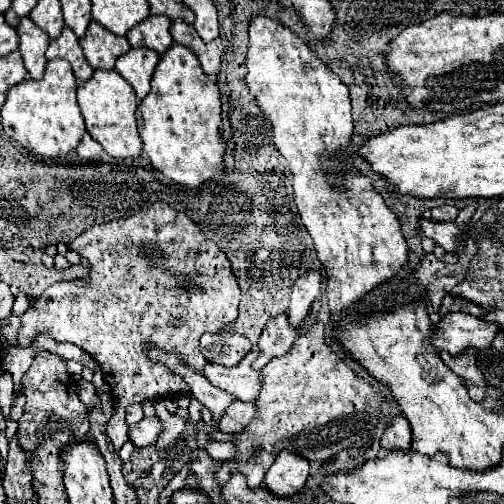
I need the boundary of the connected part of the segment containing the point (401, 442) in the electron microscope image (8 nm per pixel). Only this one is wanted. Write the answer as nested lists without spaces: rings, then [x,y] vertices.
[[[397,415],[393,419],[393,423],[387,427],[387,431],[383,433],[381,447],[387,453],[391,453],[391,451],[403,451],[403,449],[411,447],[411,439],[413,439],[413,433],[411,433],[409,421],[405,417]]]

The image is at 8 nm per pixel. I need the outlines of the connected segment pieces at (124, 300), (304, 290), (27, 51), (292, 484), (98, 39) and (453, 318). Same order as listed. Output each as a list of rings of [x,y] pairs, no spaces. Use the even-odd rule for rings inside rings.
[[[155,201],[153,205],[137,211],[131,217],[93,225],[77,239],[73,239],[69,247],[91,263],[91,273],[85,281],[85,289],[81,289],[81,293],[67,293],[67,283],[55,283],[47,287],[43,295],[35,299],[35,305],[21,315],[17,347],[27,347],[35,333],[49,333],[55,341],[75,343],[99,363],[113,397],[113,417],[109,419],[105,433],[111,439],[113,447],[119,451],[123,443],[129,440],[125,421],[127,405],[161,401],[171,395],[175,397],[177,393],[189,391],[189,385],[181,375],[173,373],[167,365],[153,363],[149,359],[145,345],[153,343],[155,349],[177,353],[187,367],[203,371],[207,361],[200,351],[199,337],[205,331],[217,333],[227,323],[233,323],[237,319],[241,289],[237,277],[231,271],[227,255],[211,239],[207,239],[185,213],[177,213],[163,201]]]
[[[309,271],[295,281],[291,303],[287,309],[291,325],[299,325],[305,319],[305,315],[311,309],[311,303],[321,295],[321,281],[323,277],[319,271]]]
[[[23,17],[23,21],[17,27],[17,33],[19,33],[19,43],[21,43],[19,51],[25,61],[25,67],[29,75],[39,81],[47,65],[45,51],[49,47],[49,35],[43,29],[39,29],[29,17]]]
[[[281,451],[265,475],[265,487],[277,497],[295,495],[309,477],[309,461],[297,453]]]
[[[91,23],[87,35],[79,41],[93,69],[115,69],[115,61],[131,49],[127,37],[119,37],[99,23]]]
[[[447,313],[433,337],[439,351],[449,351],[451,355],[459,355],[469,347],[489,349],[495,335],[501,331],[499,323],[487,323],[481,317],[473,317],[469,313]]]

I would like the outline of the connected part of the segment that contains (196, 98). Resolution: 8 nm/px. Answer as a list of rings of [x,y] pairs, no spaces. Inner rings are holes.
[[[173,45],[167,51],[167,55],[161,57],[151,79],[151,91],[137,107],[137,123],[139,123],[141,141],[143,141],[143,151],[147,153],[151,165],[169,179],[193,187],[195,179],[207,181],[224,174],[223,155],[227,151],[227,143],[223,141],[221,93],[217,83],[215,81],[211,83],[211,77],[203,73],[199,59],[195,57],[195,53],[191,53],[191,49]]]

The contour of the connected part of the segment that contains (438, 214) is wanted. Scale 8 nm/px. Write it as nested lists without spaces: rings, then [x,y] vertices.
[[[441,205],[431,209],[431,219],[435,221],[455,221],[457,215],[459,215],[459,209],[455,205]]]

